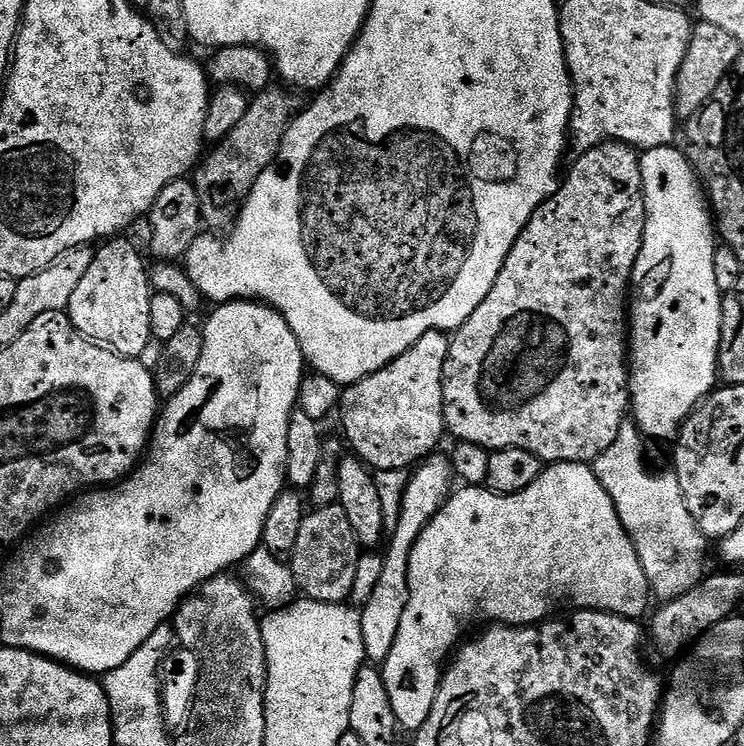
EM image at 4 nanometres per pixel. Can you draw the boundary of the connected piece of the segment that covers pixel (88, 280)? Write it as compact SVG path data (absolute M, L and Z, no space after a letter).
M124 238L109 239L93 251L90 270L70 294L66 311L74 327L88 340L111 348L119 356L138 358L153 339L150 302L154 293L148 281L149 265L144 265L139 250L130 241L120 239Z

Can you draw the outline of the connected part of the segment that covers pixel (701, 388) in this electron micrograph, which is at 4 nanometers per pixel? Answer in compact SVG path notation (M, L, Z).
M676 146L647 149L640 156L640 169L646 222L642 250L630 285L630 416L649 441L671 441L718 384L724 305L714 279L718 233L701 177L681 149L680 152Z

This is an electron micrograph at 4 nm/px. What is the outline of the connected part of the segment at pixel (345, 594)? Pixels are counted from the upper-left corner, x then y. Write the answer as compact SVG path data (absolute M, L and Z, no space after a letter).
M340 504L312 508L305 515L302 530L298 530L298 543L290 557L299 595L314 602L345 603L354 590L361 555L361 542L356 537L354 526L350 526L350 518L346 518L346 510L342 510Z

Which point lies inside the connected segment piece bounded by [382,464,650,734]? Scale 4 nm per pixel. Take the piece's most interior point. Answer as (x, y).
(513, 559)

